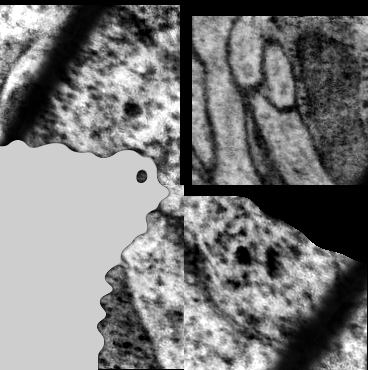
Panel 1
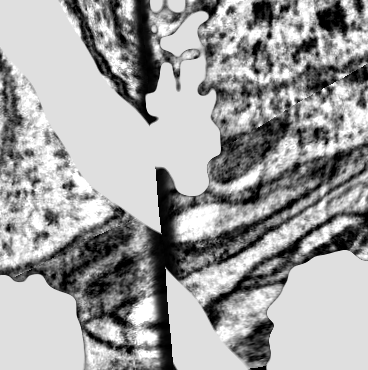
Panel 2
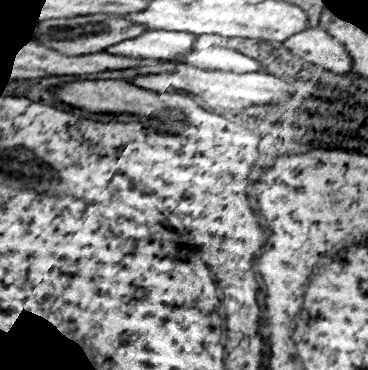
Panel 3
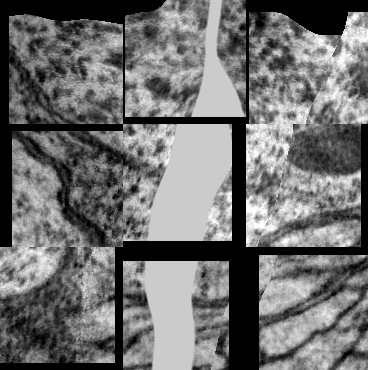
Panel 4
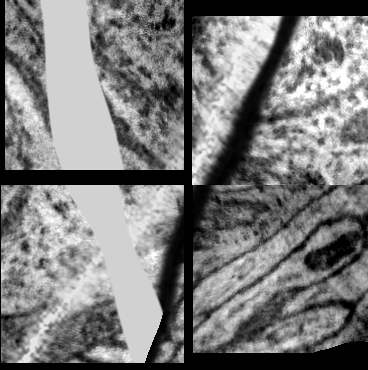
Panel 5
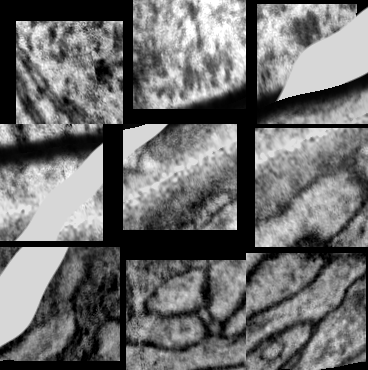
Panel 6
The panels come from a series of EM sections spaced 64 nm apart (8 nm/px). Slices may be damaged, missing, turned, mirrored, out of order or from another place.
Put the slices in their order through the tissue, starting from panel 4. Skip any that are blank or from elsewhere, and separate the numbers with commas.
4, 3, 2, 5, 6, 1

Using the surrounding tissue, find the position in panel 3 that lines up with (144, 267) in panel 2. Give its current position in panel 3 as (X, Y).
(311, 95)

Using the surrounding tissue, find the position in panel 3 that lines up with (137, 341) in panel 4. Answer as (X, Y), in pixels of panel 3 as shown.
(241, 76)

